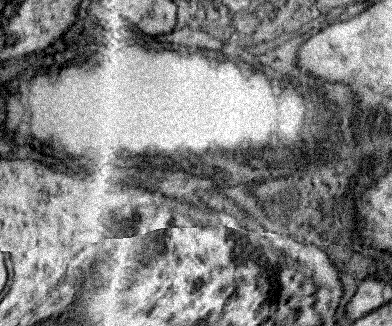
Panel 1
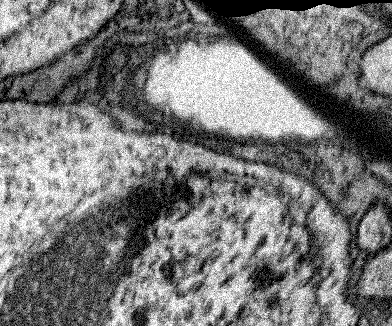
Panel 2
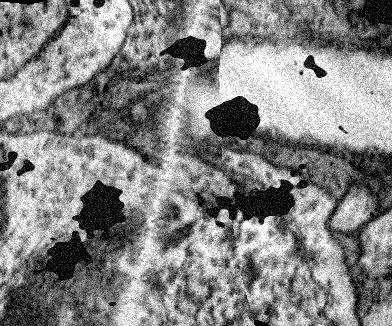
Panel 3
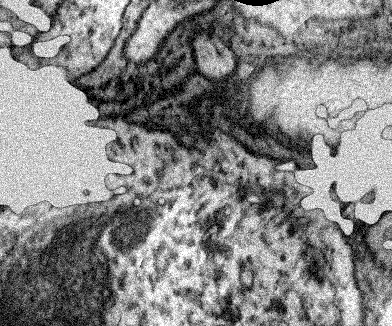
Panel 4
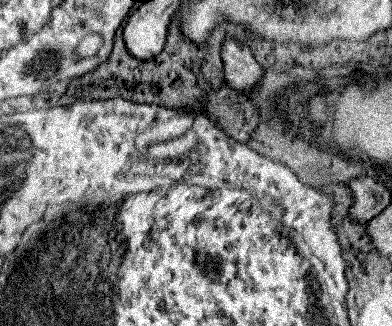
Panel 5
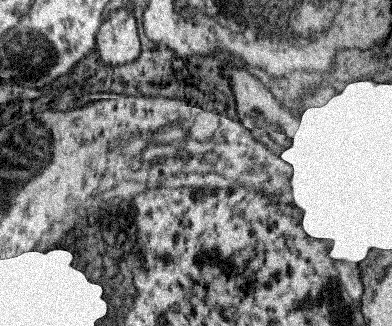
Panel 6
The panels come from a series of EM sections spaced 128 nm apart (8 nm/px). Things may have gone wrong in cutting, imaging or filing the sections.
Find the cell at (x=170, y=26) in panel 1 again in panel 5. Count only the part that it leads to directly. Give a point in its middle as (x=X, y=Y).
(x=241, y=71)

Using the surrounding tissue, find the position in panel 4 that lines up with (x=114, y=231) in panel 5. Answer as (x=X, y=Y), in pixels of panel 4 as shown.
(x=105, y=243)

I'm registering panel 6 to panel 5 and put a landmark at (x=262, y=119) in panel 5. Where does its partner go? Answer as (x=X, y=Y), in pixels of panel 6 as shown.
(x=248, y=118)

